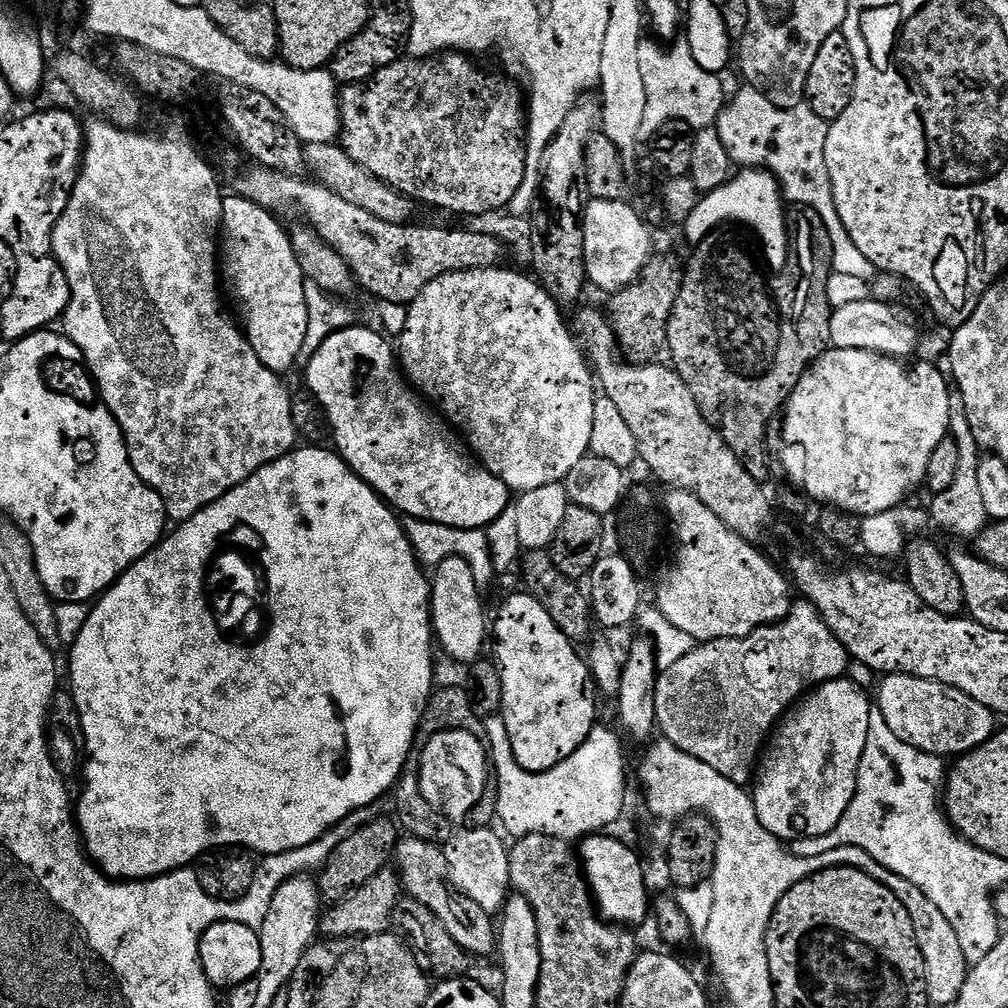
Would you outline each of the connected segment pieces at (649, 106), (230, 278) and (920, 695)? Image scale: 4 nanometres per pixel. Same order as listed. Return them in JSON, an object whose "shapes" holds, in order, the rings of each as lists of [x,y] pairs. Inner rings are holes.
{"shapes":[[[[680,38],[668,49],[655,39],[641,39],[638,46],[638,63],[642,65],[642,82],[646,82],[646,118],[642,118],[641,141],[648,142],[666,122],[681,120],[697,130],[710,128],[724,111],[726,95],[721,77],[715,72],[702,70],[694,62],[687,39]]],[[[235,194],[224,196],[224,205],[222,206],[222,214],[220,215],[220,223],[222,225],[222,280],[226,285],[226,292],[232,295],[232,300],[236,303],[236,308],[240,311],[238,315],[239,323],[242,325],[242,331],[247,336],[250,346],[254,346],[254,354],[258,354],[258,358],[262,362],[262,366],[266,366],[270,370],[274,370],[278,374],[285,374],[291,370],[300,360],[300,351],[302,350],[302,342],[306,342],[306,326],[308,325],[308,311],[306,310],[306,294],[304,286],[306,277],[300,268],[298,258],[292,249],[291,235],[279,224],[277,217],[273,213],[268,212],[262,206],[258,206],[254,202],[250,202],[246,198]]],[[[897,672],[885,675],[881,680],[884,681],[880,684],[878,710],[882,718],[886,718],[886,726],[894,730],[894,738],[906,746],[914,746],[926,754],[959,758],[982,746],[998,731],[996,713],[954,686]]]]}

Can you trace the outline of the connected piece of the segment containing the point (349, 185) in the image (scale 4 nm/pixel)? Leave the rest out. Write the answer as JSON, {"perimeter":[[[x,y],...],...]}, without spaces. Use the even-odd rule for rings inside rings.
{"perimeter":[[[339,143],[307,145],[304,150],[304,162],[307,171],[313,172],[311,175],[319,183],[338,194],[338,198],[346,198],[346,202],[352,203],[353,206],[362,206],[366,214],[374,214],[374,218],[382,218],[395,224],[403,224],[413,219],[414,201],[394,190],[386,182],[374,178],[370,170],[358,166],[358,162],[354,162],[354,158],[350,158],[350,154],[346,154]]]}

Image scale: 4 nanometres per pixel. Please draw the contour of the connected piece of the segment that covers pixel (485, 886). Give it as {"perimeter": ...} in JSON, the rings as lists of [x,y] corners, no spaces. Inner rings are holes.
{"perimeter":[[[469,827],[468,832],[457,831],[443,845],[448,863],[448,872],[452,875],[453,885],[464,895],[474,898],[482,910],[496,914],[504,907],[510,895],[510,870],[508,869],[509,849],[492,833],[491,827]]]}

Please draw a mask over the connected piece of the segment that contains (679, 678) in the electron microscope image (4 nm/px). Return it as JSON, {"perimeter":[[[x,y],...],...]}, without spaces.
{"perimeter":[[[800,598],[777,624],[767,624],[742,638],[697,643],[674,666],[661,671],[656,677],[656,723],[663,739],[674,742],[678,750],[706,762],[706,766],[720,766],[726,778],[744,786],[753,779],[762,749],[781,717],[809,690],[828,680],[841,679],[848,664],[850,657],[842,642],[834,638],[814,605]]]}

